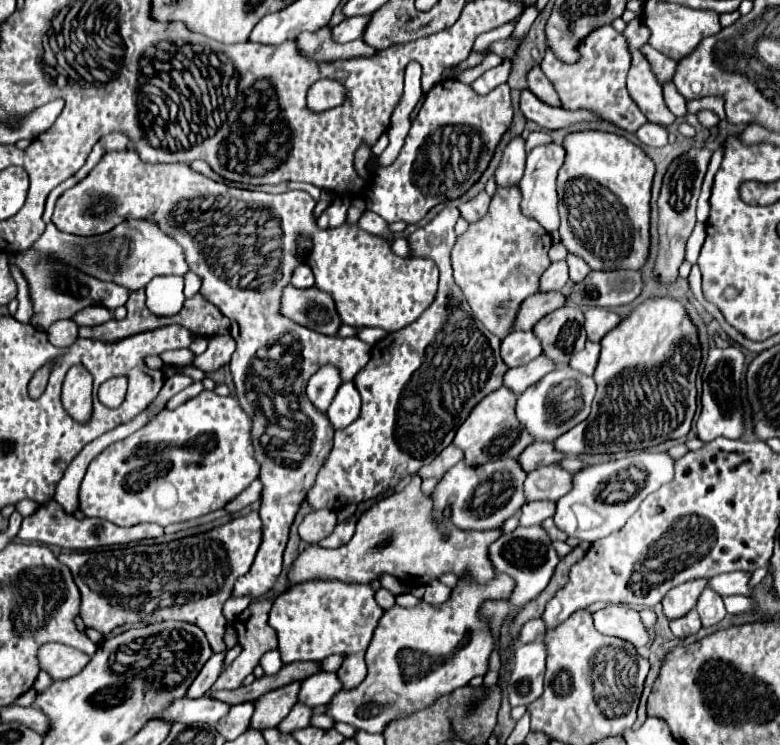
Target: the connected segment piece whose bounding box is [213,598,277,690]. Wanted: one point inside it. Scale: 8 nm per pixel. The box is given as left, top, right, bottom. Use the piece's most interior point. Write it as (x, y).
(256, 637)

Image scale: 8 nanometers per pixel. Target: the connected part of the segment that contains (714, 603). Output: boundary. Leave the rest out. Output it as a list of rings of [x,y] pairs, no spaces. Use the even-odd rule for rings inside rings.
[[[705,588],[699,602],[697,602],[697,612],[701,616],[703,626],[715,626],[717,622],[721,622],[725,618],[725,606],[723,606],[723,598],[719,594],[715,594],[711,588]]]

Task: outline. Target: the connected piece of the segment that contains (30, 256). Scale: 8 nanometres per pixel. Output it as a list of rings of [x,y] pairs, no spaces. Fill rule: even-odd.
[[[35,248],[7,254],[9,264],[17,266],[25,280],[29,282],[29,296],[33,302],[33,316],[31,326],[39,326],[39,330],[49,330],[49,326],[57,320],[71,320],[79,310],[99,304],[109,310],[115,310],[117,306],[123,306],[127,302],[129,292],[123,286],[117,286],[113,282],[97,280],[89,274],[83,274],[81,270],[67,266],[65,262],[59,262],[47,254],[39,254]]]

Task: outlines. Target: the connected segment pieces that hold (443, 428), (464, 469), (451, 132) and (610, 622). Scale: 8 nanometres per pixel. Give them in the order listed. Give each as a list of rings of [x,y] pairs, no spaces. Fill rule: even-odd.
[[[445,208],[427,226],[409,234],[413,256],[431,258],[437,264],[441,272],[439,292],[435,296],[435,302],[419,316],[417,322],[379,340],[371,350],[371,360],[355,376],[353,382],[363,398],[361,416],[347,428],[335,432],[333,450],[323,468],[319,470],[315,484],[305,496],[311,508],[341,510],[341,506],[345,504],[359,504],[363,500],[375,498],[377,494],[397,486],[405,476],[417,474],[419,468],[423,468],[427,462],[433,462],[433,458],[439,456],[441,450],[453,442],[457,428],[461,426],[461,422],[467,420],[471,410],[487,394],[503,386],[503,376],[509,368],[501,358],[501,340],[489,330],[485,330],[485,326],[473,316],[471,306],[467,304],[463,292],[453,280],[449,254],[457,240],[453,230],[457,218],[457,208]]]
[[[515,458],[487,462],[483,466],[467,466],[463,460],[455,464],[437,484],[433,492],[435,512],[451,508],[451,522],[461,530],[489,530],[501,526],[525,504],[523,482],[527,472]]]
[[[459,80],[435,84],[411,124],[399,158],[375,172],[373,184],[367,190],[367,208],[389,224],[421,222],[433,206],[461,198],[481,178],[511,122],[509,84],[497,86],[485,96],[475,94],[471,86]]]
[[[609,604],[607,608],[593,614],[595,628],[601,634],[617,636],[621,640],[631,642],[635,648],[643,648],[649,642],[649,632],[641,622],[641,616],[631,606]]]

